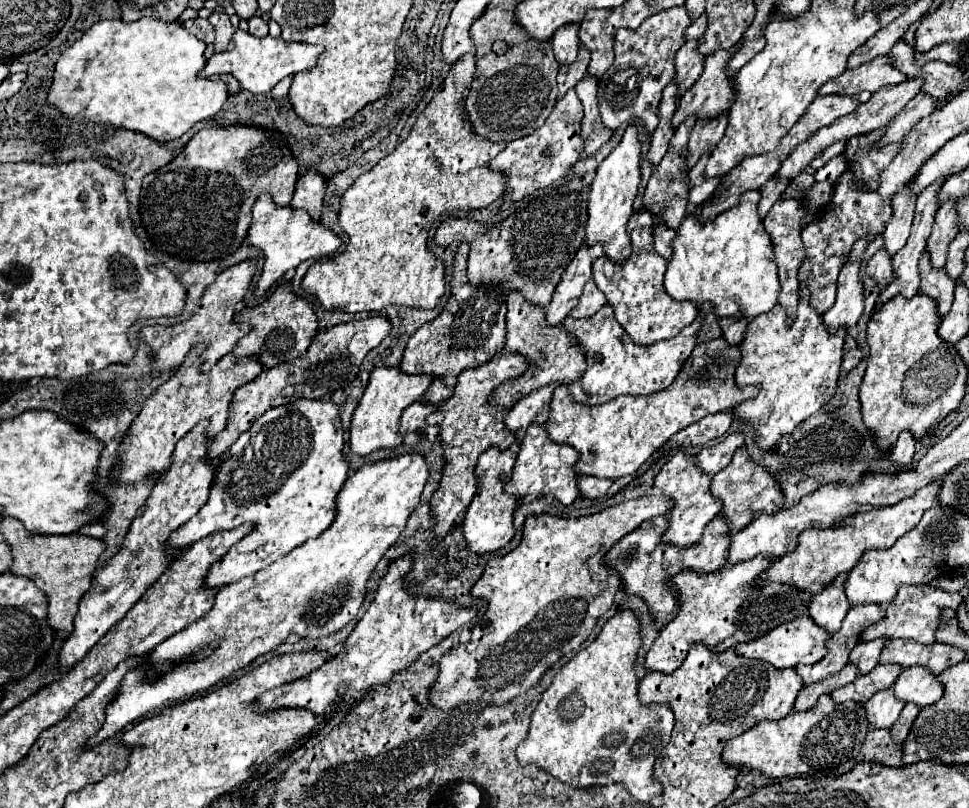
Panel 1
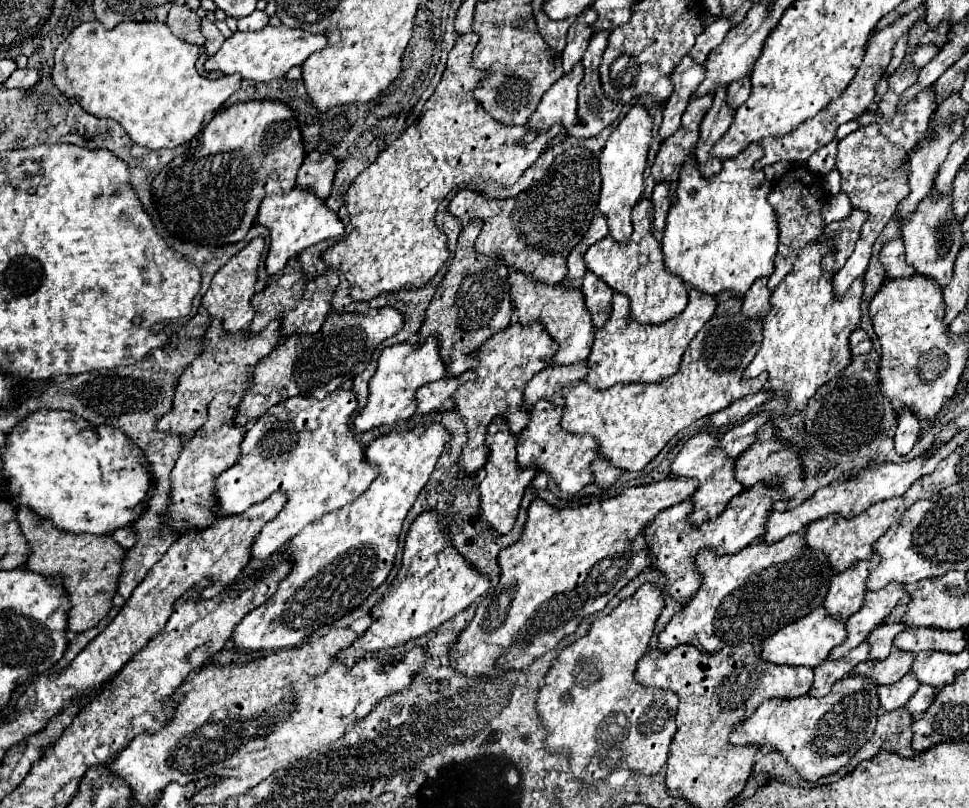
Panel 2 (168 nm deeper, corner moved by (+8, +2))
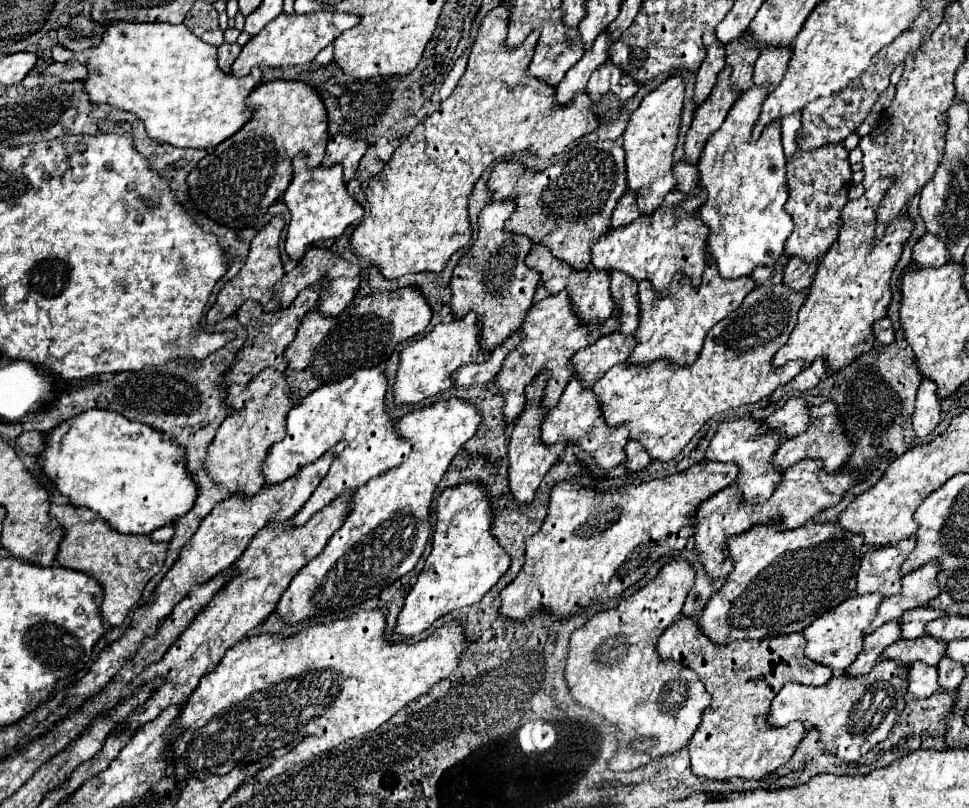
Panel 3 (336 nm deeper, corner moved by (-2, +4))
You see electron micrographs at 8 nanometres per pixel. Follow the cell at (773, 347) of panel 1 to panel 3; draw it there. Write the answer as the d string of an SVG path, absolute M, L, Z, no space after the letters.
M888 179L876 181L862 197L848 201L848 205L842 209L838 239L830 245L828 253L818 263L818 271L808 289L806 301L800 307L796 327L790 333L788 343L778 349L772 365L780 367L788 361L798 359L804 359L804 363L810 365L814 359L822 357L828 365L828 375L832 375L848 367L852 361L858 361L860 355L868 353L874 347L876 339L872 335L872 323L886 315L892 297L890 275L896 261L900 259L902 245L912 231L912 221L902 215L886 227L884 237L872 247L874 213L888 185Z

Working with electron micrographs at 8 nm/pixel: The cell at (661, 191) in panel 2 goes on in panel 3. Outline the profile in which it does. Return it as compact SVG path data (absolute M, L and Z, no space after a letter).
M680 161L672 169L674 169L674 177L678 179L678 183L676 183L678 191L684 191L684 195L686 195L686 191L696 189L694 187L694 183L698 181L698 175L696 175L698 169L696 169L696 165L688 165L688 163Z

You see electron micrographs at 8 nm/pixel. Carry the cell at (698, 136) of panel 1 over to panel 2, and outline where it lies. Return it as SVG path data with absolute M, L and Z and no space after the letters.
M744 75L742 79L730 83L730 87L728 87L728 103L730 103L734 109L740 107L740 105L746 103L746 99L750 97L750 91L752 91L750 75Z

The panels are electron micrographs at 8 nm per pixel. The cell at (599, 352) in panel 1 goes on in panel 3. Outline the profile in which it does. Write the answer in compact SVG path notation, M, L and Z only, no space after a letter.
M708 263L704 269L704 279L698 289L692 289L690 281L682 275L674 277L670 289L662 295L652 293L648 281L638 283L638 299L640 299L640 325L634 331L636 347L632 355L624 361L630 367L652 365L654 361L666 359L678 365L692 365L702 349L706 333L724 317L740 307L744 297L754 289L754 281L750 277L740 277L736 281L728 281L718 277L716 265Z

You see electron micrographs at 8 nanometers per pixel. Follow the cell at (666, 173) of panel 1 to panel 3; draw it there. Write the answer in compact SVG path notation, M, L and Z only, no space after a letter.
M722 69L720 77L712 89L712 93L708 95L708 99L704 101L704 105L700 105L694 113L692 125L686 133L686 141L684 141L684 161L690 165L698 163L698 157L702 153L702 147L706 143L706 139L710 137L710 133L714 133L722 121L726 119L726 113L730 111L730 107L734 105L738 93L732 89L730 85L730 69Z

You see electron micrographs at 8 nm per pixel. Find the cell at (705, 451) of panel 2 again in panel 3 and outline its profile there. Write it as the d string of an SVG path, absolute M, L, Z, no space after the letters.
M736 419L730 423L718 425L718 431L712 437L712 441L704 453L704 461L736 463L740 469L740 473L736 477L736 485L742 491L742 501L744 503L762 503L772 495L774 487L780 483L780 473L774 471L770 465L772 453L776 451L776 447L780 443L782 443L782 439L778 435L772 435L772 431L762 425L762 421Z

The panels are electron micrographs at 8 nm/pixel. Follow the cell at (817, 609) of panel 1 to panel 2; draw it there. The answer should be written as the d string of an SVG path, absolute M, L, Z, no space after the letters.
M874 555L870 561L858 561L848 567L844 573L836 575L830 583L830 591L826 595L824 607L830 615L838 615L840 619L848 619L854 615L866 601L866 579L870 571L880 563L880 557Z

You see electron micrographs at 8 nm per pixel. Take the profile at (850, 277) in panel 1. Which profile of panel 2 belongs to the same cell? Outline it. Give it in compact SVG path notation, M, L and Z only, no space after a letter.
M920 19L908 33L908 41L906 41L906 57L902 63L902 69L898 69L894 75L888 77L888 91L882 95L882 101L878 103L878 115L880 119L870 123L870 125L862 125L858 131L850 133L848 137L844 137L838 143L838 155L836 155L836 169L842 175L842 191L850 197L854 209L860 209L864 213L868 213L866 223L862 225L860 231L860 239L856 243L854 253L850 255L850 259L846 261L846 265L834 275L834 293L838 297L844 295L844 291L852 285L854 279L862 277L866 273L868 261L870 261L870 253L872 253L872 245L876 241L876 237L880 235L880 231L884 229L884 225L892 219L892 215L896 213L898 203L910 193L910 185L908 185L908 173L910 173L910 161L908 161L908 153L914 147L914 143L918 143L924 133L928 131L928 123L932 113L936 111L936 95L932 87L926 87L924 91L920 91L914 99L910 99L904 107L900 107L900 97L902 93L916 83L918 79L918 69L914 69L912 65L912 55L920 45L944 45L948 39L948 31L950 31L950 23L940 23L936 29L930 29L928 23L924 19Z

